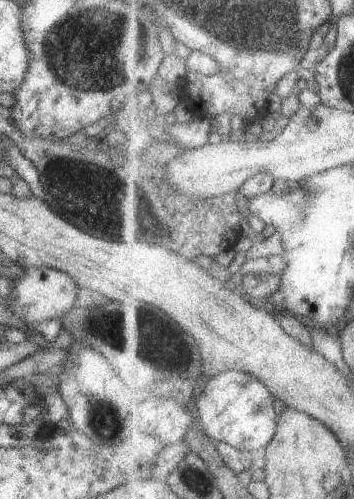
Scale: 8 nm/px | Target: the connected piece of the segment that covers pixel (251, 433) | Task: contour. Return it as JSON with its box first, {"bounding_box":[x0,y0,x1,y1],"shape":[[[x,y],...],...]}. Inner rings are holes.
{"bounding_box":[197,371,282,451],"shape":[[[227,371],[213,377],[204,388],[197,400],[198,410],[201,413],[198,418],[200,428],[207,431],[218,443],[226,442],[244,451],[261,450],[268,448],[278,433],[282,414],[277,412],[275,406],[276,396],[272,390],[257,375],[243,371]]]}

